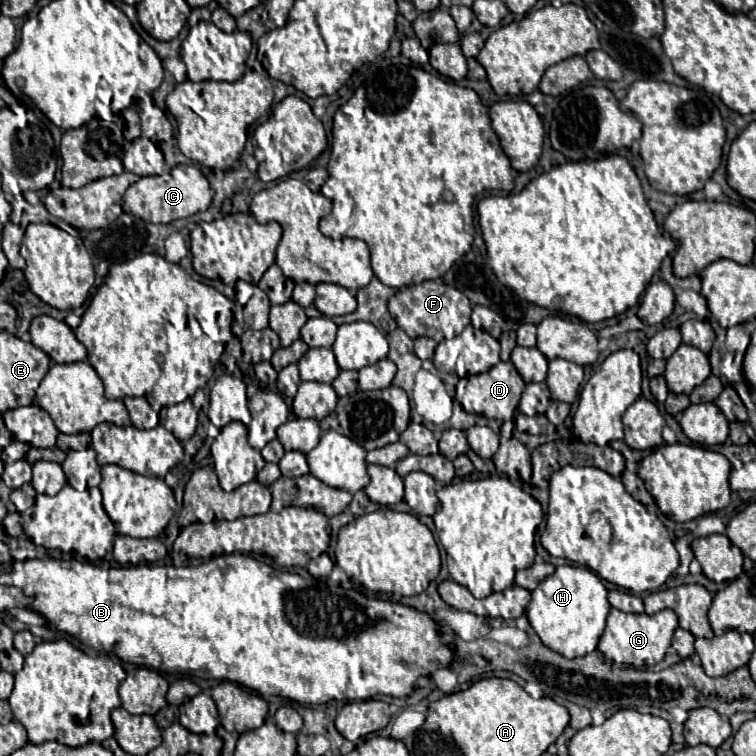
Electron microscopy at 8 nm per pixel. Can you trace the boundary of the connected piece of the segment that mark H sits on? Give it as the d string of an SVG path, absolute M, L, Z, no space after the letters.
M561 565L533 591L527 617L531 627L549 649L573 659L583 657L597 647L609 609L611 605L607 601L607 589L595 573L585 567Z

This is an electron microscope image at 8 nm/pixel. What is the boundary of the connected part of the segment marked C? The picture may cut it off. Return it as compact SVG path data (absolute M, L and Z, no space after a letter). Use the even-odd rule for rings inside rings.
M177 165L163 175L141 177L125 191L123 197L125 211L149 223L171 223L175 219L185 219L199 211L207 211L209 205L211 205L209 181L195 165Z

